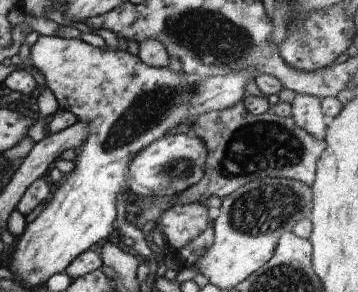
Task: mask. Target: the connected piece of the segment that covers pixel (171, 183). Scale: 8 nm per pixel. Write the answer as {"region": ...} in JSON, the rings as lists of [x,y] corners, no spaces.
{"region":[[[164,134],[150,146],[138,152],[130,164],[129,190],[140,196],[171,196],[180,194],[187,187],[194,186],[206,168],[206,146],[196,135]]]}

